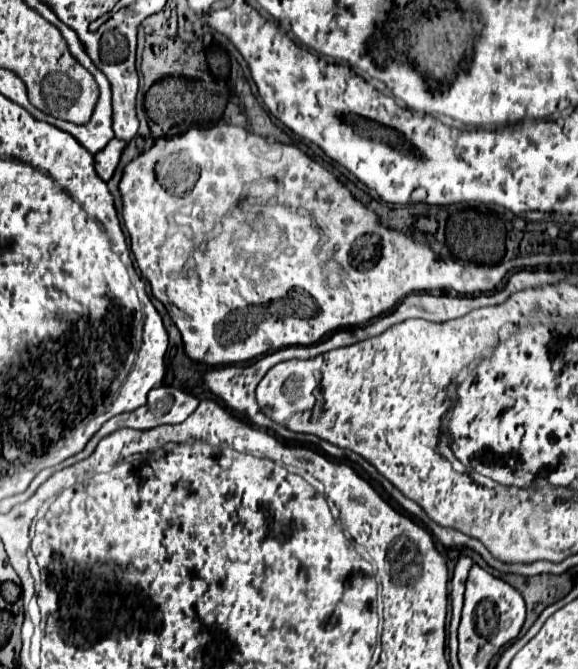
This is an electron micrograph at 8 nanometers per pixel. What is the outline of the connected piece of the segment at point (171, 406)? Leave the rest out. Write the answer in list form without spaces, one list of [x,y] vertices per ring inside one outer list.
[[[171,387],[171,397],[169,397],[169,393],[167,391],[161,391],[161,389],[153,389],[151,391],[151,399],[143,405],[143,407],[139,407],[139,409],[135,409],[135,411],[131,411],[131,413],[121,413],[121,415],[117,415],[117,417],[112,417],[103,425],[103,429],[99,429],[95,435],[93,435],[93,439],[91,439],[91,443],[89,445],[85,445],[85,449],[83,449],[83,453],[77,453],[77,455],[73,455],[71,459],[67,459],[67,461],[63,461],[61,463],[61,467],[67,467],[67,465],[73,465],[73,463],[77,463],[77,461],[81,461],[81,459],[85,459],[95,447],[97,447],[97,443],[103,439],[103,437],[117,431],[117,429],[121,429],[121,427],[131,427],[131,429],[153,429],[153,427],[157,427],[157,425],[175,425],[175,423],[181,423],[181,421],[185,421],[193,411],[195,411],[195,407],[199,405],[199,399],[197,397],[193,397],[193,395],[189,395],[189,393],[185,393],[183,389],[177,389],[177,387]]]

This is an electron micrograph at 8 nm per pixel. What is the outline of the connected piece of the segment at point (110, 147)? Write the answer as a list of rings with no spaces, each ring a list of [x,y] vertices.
[[[111,139],[107,143],[105,149],[101,149],[97,155],[95,155],[95,169],[99,173],[99,177],[103,181],[109,181],[117,163],[119,163],[119,157],[123,153],[123,149],[127,147],[127,141],[121,141],[121,139]]]

